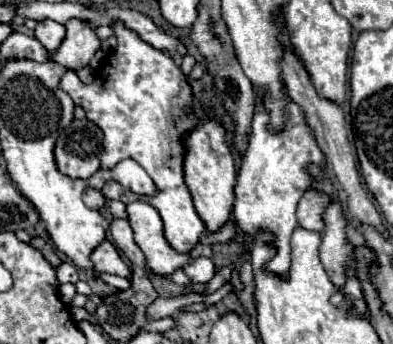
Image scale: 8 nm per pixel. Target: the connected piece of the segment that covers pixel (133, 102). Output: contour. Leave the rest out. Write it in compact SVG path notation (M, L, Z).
M113 22L111 28L117 38L117 48L97 70L95 80L83 84L77 74L69 70L61 80L61 88L75 104L83 106L87 118L103 130L101 168L113 168L119 160L133 158L157 184L155 196L137 196L119 182L107 182L103 186L105 198L121 200L123 204L135 200L151 204L165 224L167 242L177 252L191 252L205 232L205 222L195 212L183 174L183 158L187 154L183 136L201 122L201 116L193 108L193 90L171 56L143 42L139 34L123 26L123 22Z

